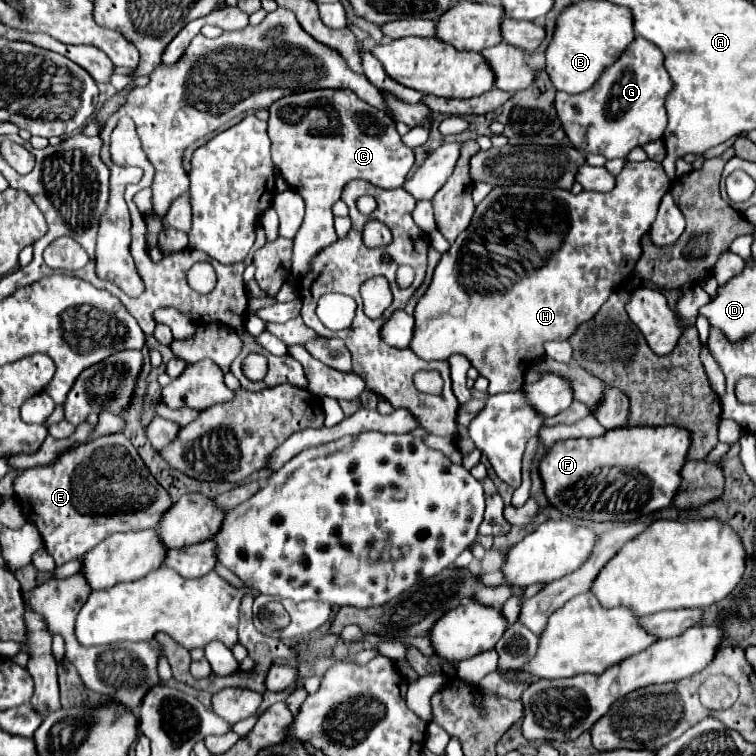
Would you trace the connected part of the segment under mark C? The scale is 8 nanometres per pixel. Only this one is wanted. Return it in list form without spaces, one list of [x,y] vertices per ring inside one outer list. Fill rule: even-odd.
[[[350,90],[298,92],[280,98],[268,110],[270,110],[268,136],[272,140],[272,160],[278,166],[284,180],[290,184],[290,188],[296,190],[306,202],[304,224],[298,230],[292,248],[292,274],[298,278],[308,270],[308,262],[324,246],[332,244],[338,238],[334,232],[334,220],[332,220],[334,216],[330,208],[336,200],[340,200],[344,186],[360,178],[378,188],[400,188],[414,164],[414,152],[400,140],[396,132],[396,122],[392,118],[388,118],[382,110],[368,106],[364,100],[356,98],[356,94]]]

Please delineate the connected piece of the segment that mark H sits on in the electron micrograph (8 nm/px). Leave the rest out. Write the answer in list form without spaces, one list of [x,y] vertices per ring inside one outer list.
[[[647,159],[646,162],[626,162],[624,170],[616,176],[616,186],[606,192],[606,194],[598,194],[598,192],[580,192],[580,194],[572,194],[568,190],[560,190],[560,188],[530,188],[530,186],[496,186],[484,200],[482,204],[476,208],[474,218],[470,222],[470,228],[466,228],[456,242],[450,246],[448,252],[442,254],[432,282],[426,290],[426,294],[418,300],[416,308],[414,308],[414,318],[416,318],[416,330],[410,342],[410,348],[414,354],[418,354],[422,360],[430,362],[430,360],[446,360],[452,354],[464,354],[468,356],[468,360],[472,362],[472,366],[480,372],[480,376],[488,378],[490,386],[488,386],[488,394],[498,394],[498,392],[518,392],[520,390],[520,380],[522,380],[522,372],[528,368],[528,364],[532,364],[536,358],[544,356],[544,342],[548,340],[566,340],[572,336],[572,332],[586,322],[588,318],[592,318],[600,306],[608,300],[608,296],[624,282],[630,278],[630,274],[634,272],[634,264],[642,254],[642,246],[640,240],[642,236],[650,230],[650,224],[656,218],[658,212],[658,204],[660,198],[664,196],[664,192],[670,188],[670,178],[666,176],[664,168],[660,162]]]

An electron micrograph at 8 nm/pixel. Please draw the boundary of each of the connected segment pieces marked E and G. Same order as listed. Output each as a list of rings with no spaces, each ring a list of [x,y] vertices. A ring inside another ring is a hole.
[[[106,434],[106,438],[96,438],[68,450],[50,466],[24,470],[14,482],[14,498],[18,500],[22,510],[28,512],[30,506],[34,526],[38,528],[44,540],[44,548],[54,558],[56,566],[82,558],[84,552],[88,552],[114,532],[154,528],[162,514],[172,506],[168,492],[154,480],[136,448],[124,434]]]
[[[636,36],[620,58],[604,70],[592,90],[584,94],[556,92],[556,112],[568,140],[582,154],[602,154],[606,158],[626,158],[626,154],[648,142],[660,140],[666,130],[664,98],[672,82],[664,68],[664,54],[652,42]]]

